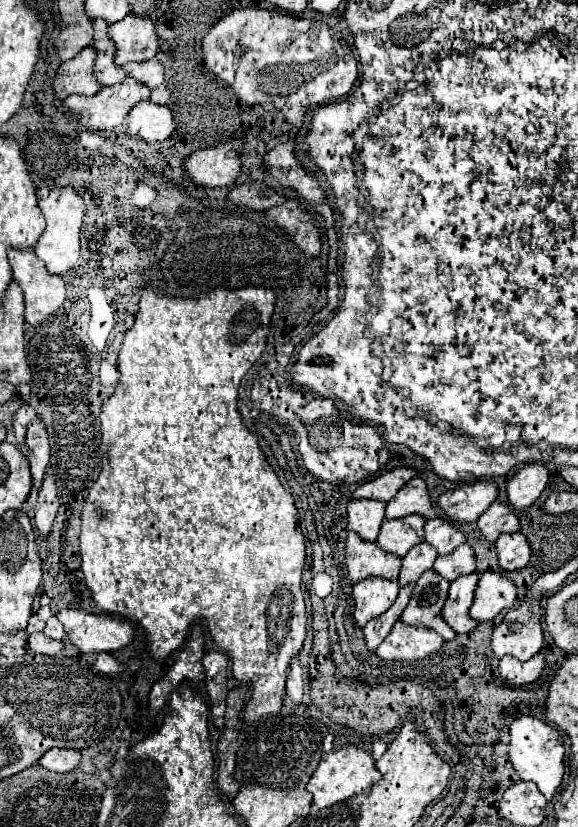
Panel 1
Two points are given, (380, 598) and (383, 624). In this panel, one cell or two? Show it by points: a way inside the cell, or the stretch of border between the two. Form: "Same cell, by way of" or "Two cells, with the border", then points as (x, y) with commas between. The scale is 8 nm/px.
Two cells, with the border (363, 629), (372, 618), (377, 618), (380, 614), (384, 614), (394, 604), (401, 587)

